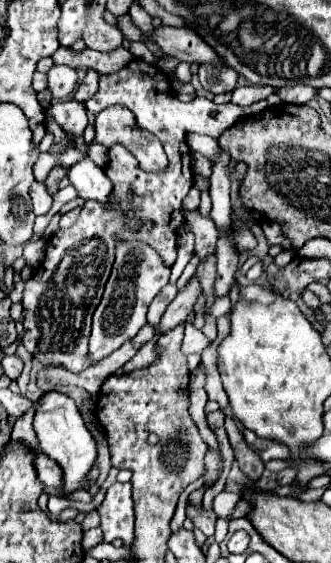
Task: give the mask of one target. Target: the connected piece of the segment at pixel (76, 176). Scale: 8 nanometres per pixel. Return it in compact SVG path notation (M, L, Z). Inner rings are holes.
M76 138L76 150L84 152L84 158L70 166L68 180L78 190L78 196L84 200L100 200L108 202L108 196L112 192L112 182L104 174L102 168L98 168L92 158L88 156L88 150L84 148L84 138Z

